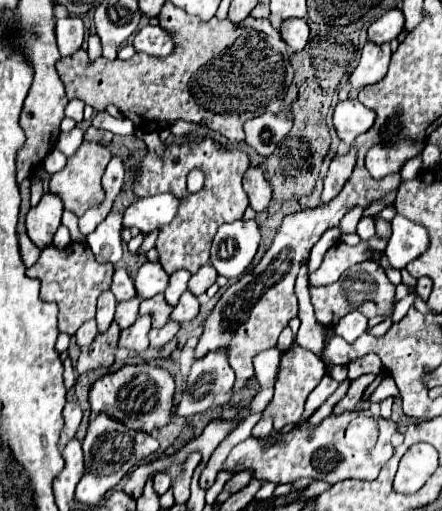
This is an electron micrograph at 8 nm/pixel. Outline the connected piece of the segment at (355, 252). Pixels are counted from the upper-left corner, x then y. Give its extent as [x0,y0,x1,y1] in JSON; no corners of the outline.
[310,236,386,284]

